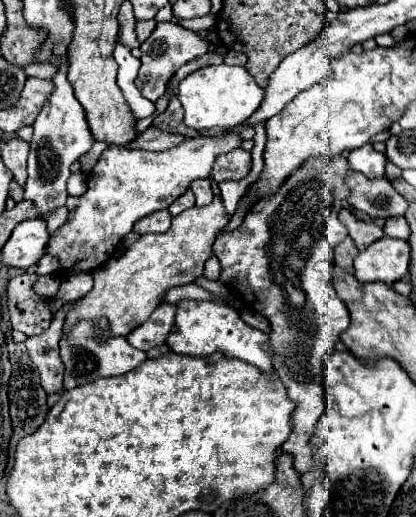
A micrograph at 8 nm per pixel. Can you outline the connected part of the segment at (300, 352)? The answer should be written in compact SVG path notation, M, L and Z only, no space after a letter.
M336 156L332 160L324 158L310 158L306 164L302 164L276 192L274 198L258 200L254 208L246 214L242 226L234 232L224 232L214 242L214 254L220 260L222 272L220 282L228 284L244 284L256 304L256 312L266 316L270 320L272 332L268 334L270 346L272 346L272 362L274 370L284 382L288 396L296 402L296 410L292 414L294 430L290 438L282 444L282 452L290 454L294 458L294 468L298 474L314 470L314 458L310 448L310 438L314 434L316 422L324 412L324 386L322 386L322 364L326 360L326 354L334 350L334 344L340 338L340 332L348 328L350 316L344 306L344 302L338 298L334 290L334 282L330 280L330 258L334 252L334 246L342 242L348 234L346 226L338 220L338 212L342 210L342 202L348 198L348 186L344 184L346 172L348 172L348 160L342 156Z

